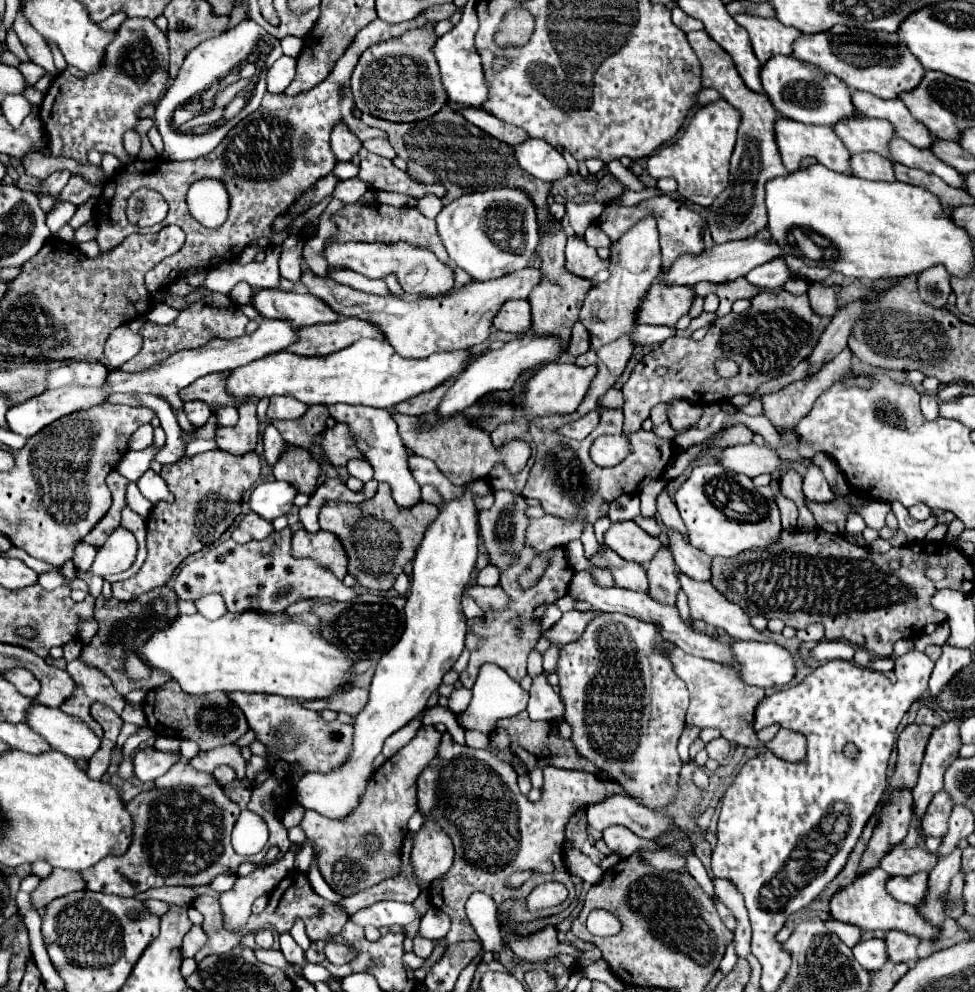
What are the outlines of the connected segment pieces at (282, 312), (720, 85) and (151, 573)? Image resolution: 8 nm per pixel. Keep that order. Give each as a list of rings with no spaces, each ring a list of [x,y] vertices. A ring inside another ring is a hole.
[[[259,290],[251,296],[253,308],[265,318],[283,318],[293,324],[329,324],[339,320],[339,314],[333,312],[325,302],[309,294],[285,292],[285,290]]]
[[[705,30],[689,32],[687,40],[693,46],[697,58],[701,60],[701,86],[717,90],[731,106],[735,106],[741,112],[737,144],[731,156],[729,186],[721,192],[721,196],[717,196],[717,200],[713,202],[713,206],[705,216],[715,244],[725,244],[731,240],[753,236],[757,230],[767,226],[763,186],[767,180],[787,174],[775,144],[775,130],[773,130],[773,122],[779,118],[779,112],[773,108],[773,104],[765,94],[745,88],[745,82],[741,80],[731,56],[725,50],[721,50],[719,44],[711,36],[707,36]]]
[[[209,450],[197,454],[187,460],[179,460],[173,464],[163,464],[161,478],[167,482],[169,490],[175,496],[173,504],[159,502],[153,506],[147,518],[147,560],[141,570],[123,582],[113,582],[113,598],[117,600],[133,600],[153,588],[165,586],[173,570],[191,554],[199,552],[205,546],[211,546],[241,514],[241,498],[243,492],[253,486],[259,478],[259,456],[255,452],[247,452],[243,456],[235,456],[223,450]],[[205,506],[205,522],[199,522],[199,514]]]

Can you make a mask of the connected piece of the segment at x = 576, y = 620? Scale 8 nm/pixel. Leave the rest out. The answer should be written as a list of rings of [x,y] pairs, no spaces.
[[[573,610],[573,612],[567,612],[567,614],[563,614],[561,616],[561,620],[555,624],[555,626],[551,626],[543,636],[551,642],[551,644],[569,644],[569,642],[575,642],[581,634],[583,634],[583,630],[585,630],[585,626],[589,624],[589,620],[595,616],[597,612],[595,610],[591,610],[591,612],[577,612],[577,610]]]

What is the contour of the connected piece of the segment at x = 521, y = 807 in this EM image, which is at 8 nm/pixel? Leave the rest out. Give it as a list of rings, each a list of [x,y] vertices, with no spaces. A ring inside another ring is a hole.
[[[497,728],[491,734],[491,742],[489,748],[469,748],[469,746],[461,746],[455,740],[441,740],[439,744],[439,752],[437,752],[437,764],[435,766],[425,766],[425,770],[421,772],[421,776],[417,778],[417,798],[419,798],[419,812],[425,818],[433,818],[439,828],[453,840],[455,846],[455,864],[451,866],[451,870],[443,876],[441,882],[431,884],[431,896],[435,900],[435,896],[439,900],[443,900],[443,904],[433,904],[435,908],[443,910],[449,918],[451,918],[451,930],[445,936],[447,944],[459,942],[459,940],[473,940],[477,938],[473,926],[469,924],[467,916],[465,916],[465,902],[473,892],[485,892],[489,894],[497,904],[501,904],[507,898],[517,898],[517,906],[511,912],[511,918],[507,924],[513,922],[523,922],[523,920],[537,920],[558,914],[566,909],[571,900],[575,898],[575,885],[569,878],[569,872],[565,870],[563,864],[563,842],[565,842],[565,824],[571,818],[571,814],[583,806],[583,804],[591,804],[591,802],[601,802],[605,798],[605,786],[603,782],[593,776],[591,772],[558,769],[554,766],[546,766],[543,768],[544,792],[541,799],[536,802],[529,802],[519,786],[517,786],[517,772],[515,768],[501,760],[497,756],[497,752],[507,750],[511,744],[509,740],[509,732],[505,732],[505,728]],[[519,870],[535,870],[539,872],[537,878],[531,880],[531,884],[523,884],[521,888],[511,888],[507,886],[507,880],[511,874],[519,872]],[[535,882],[561,882],[565,884],[568,890],[566,900],[552,908],[543,909],[536,912],[535,916],[525,909],[525,898],[529,896],[531,888]]]

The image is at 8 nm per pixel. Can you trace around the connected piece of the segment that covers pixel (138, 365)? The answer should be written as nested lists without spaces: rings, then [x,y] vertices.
[[[213,294],[211,298],[205,298],[203,302],[195,302],[189,308],[181,310],[177,320],[173,320],[171,324],[161,326],[161,324],[145,322],[145,326],[139,330],[139,334],[143,336],[145,342],[143,342],[139,354],[125,362],[121,366],[121,370],[125,372],[141,372],[145,368],[151,368],[153,364],[169,358],[173,352],[197,348],[201,344],[207,344],[211,338],[239,338],[239,336],[245,336],[247,322],[249,322],[249,318],[229,300],[229,296]]]

